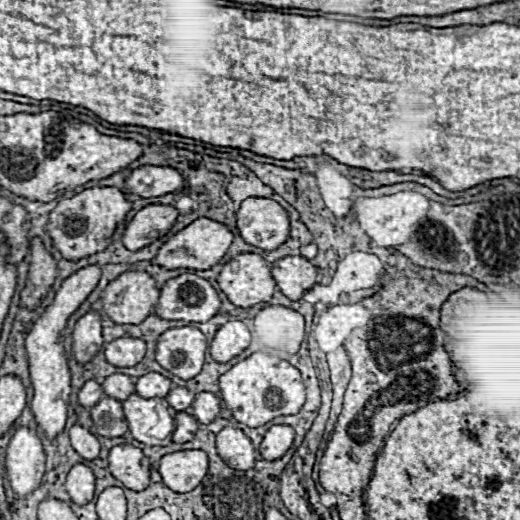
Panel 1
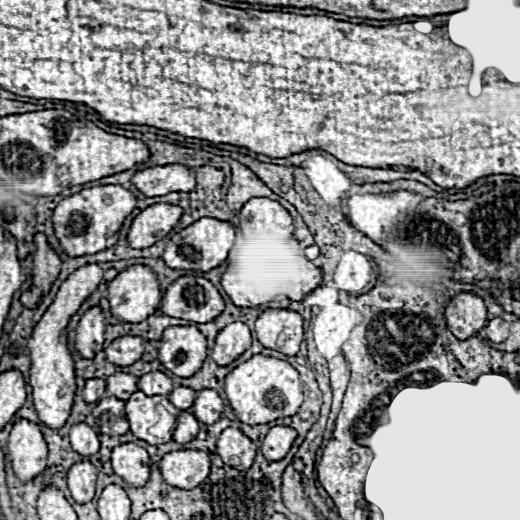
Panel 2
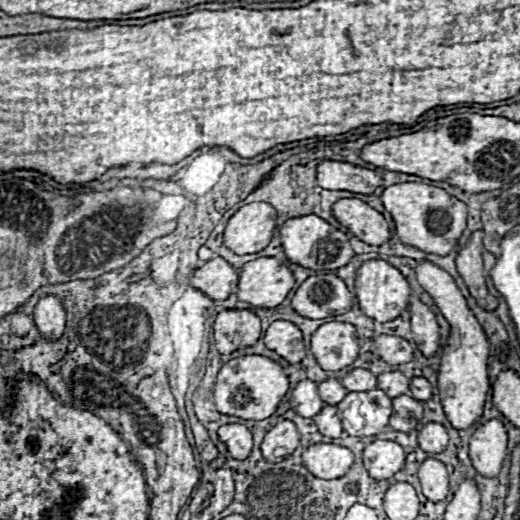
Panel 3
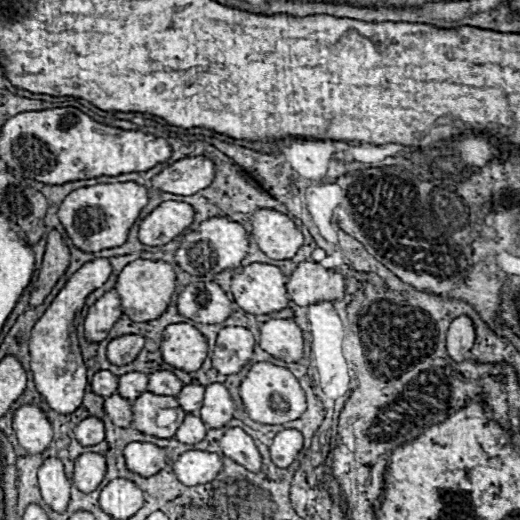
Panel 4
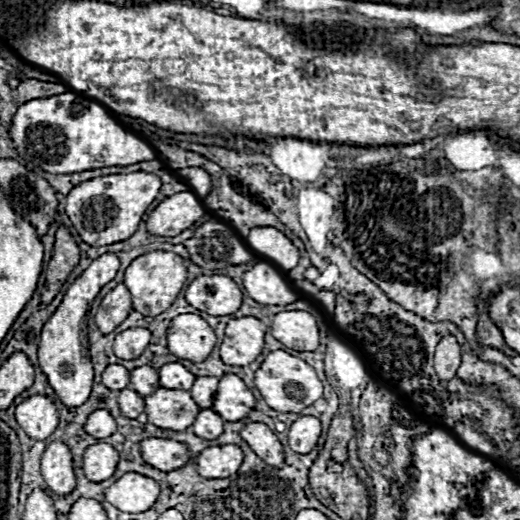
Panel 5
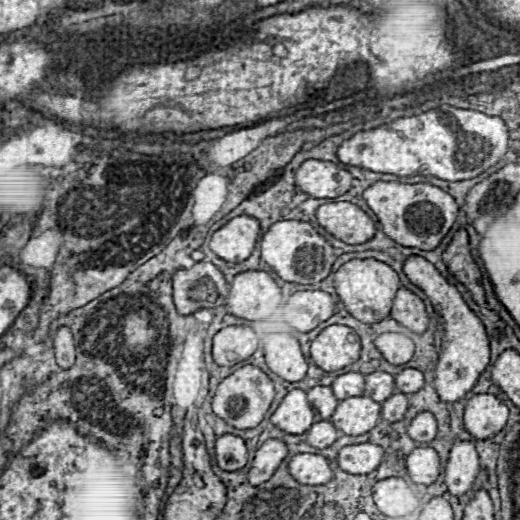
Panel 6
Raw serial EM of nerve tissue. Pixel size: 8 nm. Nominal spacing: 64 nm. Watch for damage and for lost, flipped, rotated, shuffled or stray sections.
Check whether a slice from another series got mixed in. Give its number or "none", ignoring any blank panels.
none

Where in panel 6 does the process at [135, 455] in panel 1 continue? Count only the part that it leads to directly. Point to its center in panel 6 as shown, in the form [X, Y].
[362, 459]

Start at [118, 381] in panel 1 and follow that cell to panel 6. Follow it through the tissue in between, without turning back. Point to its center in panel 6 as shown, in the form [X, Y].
[379, 386]

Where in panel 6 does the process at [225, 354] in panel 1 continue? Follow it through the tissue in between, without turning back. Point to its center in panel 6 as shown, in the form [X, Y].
[282, 355]

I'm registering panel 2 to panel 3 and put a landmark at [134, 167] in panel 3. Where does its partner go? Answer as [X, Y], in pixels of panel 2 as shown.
[388, 164]

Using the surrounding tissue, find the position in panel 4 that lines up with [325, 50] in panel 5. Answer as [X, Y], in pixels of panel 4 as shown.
[335, 49]

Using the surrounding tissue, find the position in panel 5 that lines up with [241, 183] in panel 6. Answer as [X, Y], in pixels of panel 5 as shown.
[275, 194]

